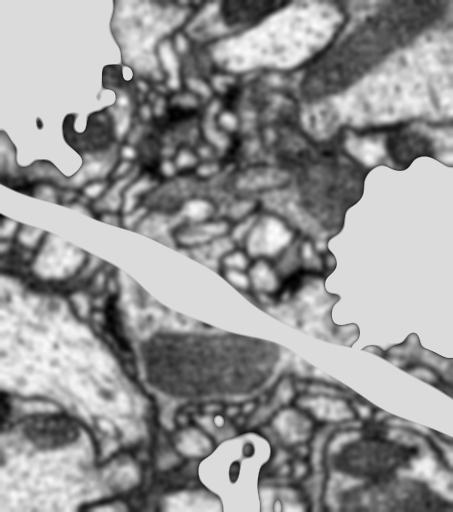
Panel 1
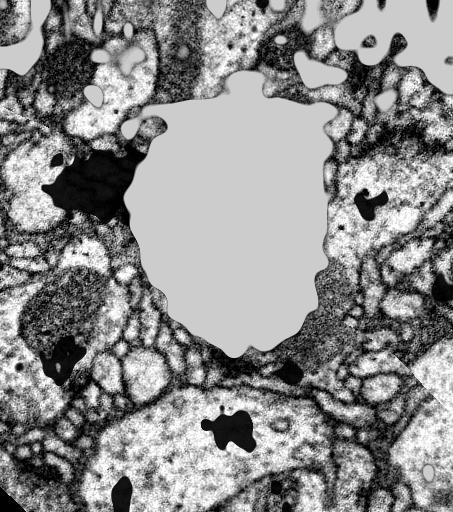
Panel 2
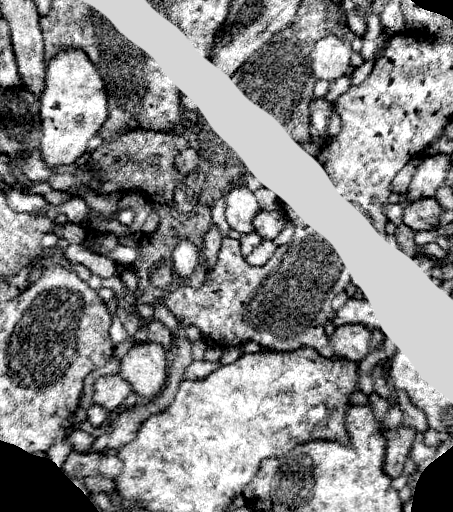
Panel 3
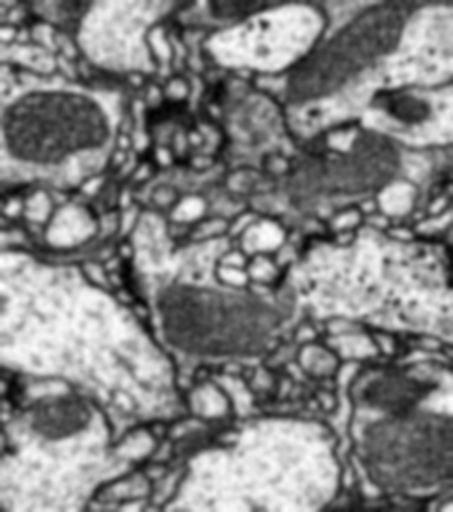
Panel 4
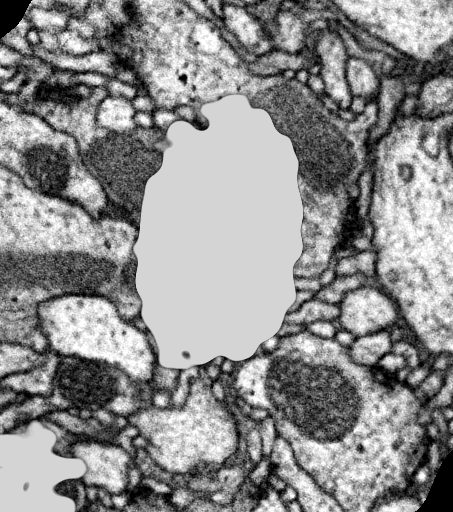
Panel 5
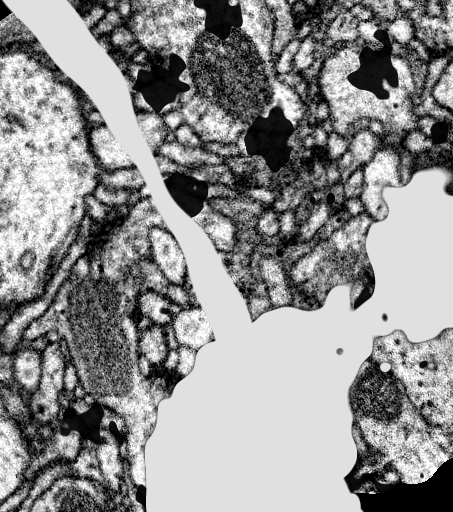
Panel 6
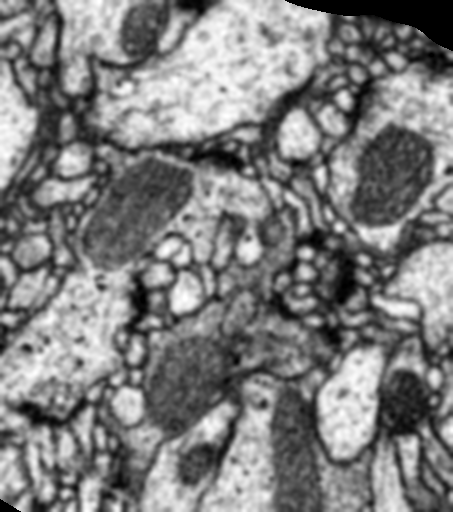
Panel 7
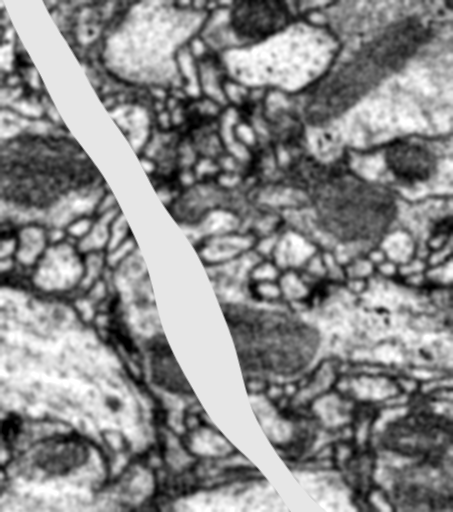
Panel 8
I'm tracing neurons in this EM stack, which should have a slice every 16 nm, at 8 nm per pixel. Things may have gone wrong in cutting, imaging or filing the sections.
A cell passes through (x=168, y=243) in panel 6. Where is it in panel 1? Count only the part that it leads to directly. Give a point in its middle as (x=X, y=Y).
(x=194, y=234)

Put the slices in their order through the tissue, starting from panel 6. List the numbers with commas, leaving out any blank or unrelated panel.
6, 2, 5, 8, 1, 7, 4, 3

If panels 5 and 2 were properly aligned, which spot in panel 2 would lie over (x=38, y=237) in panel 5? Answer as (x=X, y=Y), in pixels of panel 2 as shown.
(x=219, y=34)

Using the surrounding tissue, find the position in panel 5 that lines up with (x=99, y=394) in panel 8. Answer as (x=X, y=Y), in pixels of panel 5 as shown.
(x=412, y=189)

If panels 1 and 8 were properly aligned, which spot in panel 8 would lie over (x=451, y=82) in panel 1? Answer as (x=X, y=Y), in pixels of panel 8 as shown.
(x=445, y=103)

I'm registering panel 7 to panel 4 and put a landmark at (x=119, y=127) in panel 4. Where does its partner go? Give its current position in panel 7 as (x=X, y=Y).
(x=355, y=231)

